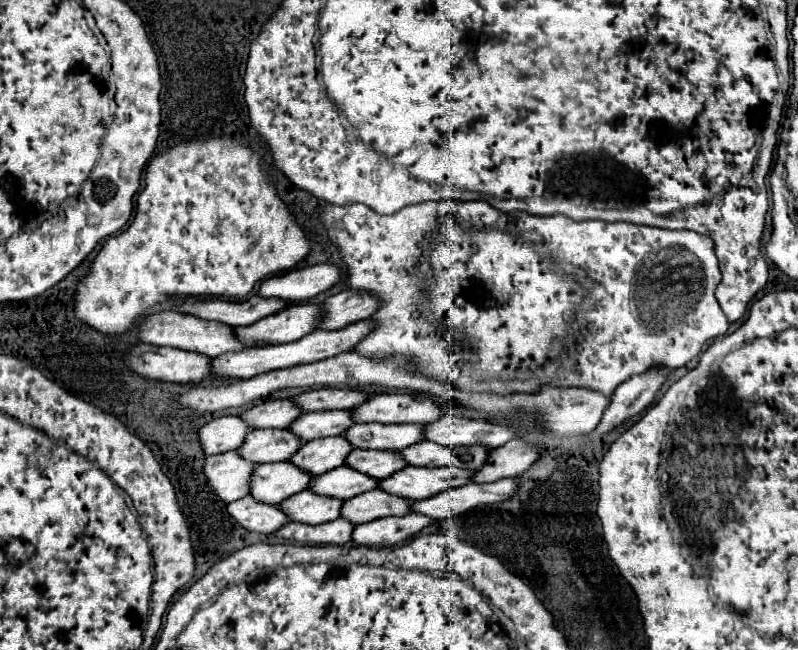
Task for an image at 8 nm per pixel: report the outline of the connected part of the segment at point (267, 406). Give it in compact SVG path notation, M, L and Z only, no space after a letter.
M267 400L241 412L241 418L253 428L287 428L299 414L293 400Z

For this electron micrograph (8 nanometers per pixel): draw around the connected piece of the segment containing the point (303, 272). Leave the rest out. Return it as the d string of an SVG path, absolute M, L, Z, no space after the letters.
M317 264L307 268L295 268L281 276L267 278L261 284L261 296L283 298L291 302L303 302L333 288L341 280L341 268L335 264Z

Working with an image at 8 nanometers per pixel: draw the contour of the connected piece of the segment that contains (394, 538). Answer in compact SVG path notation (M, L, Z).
M409 512L405 516L387 516L367 524L359 524L353 532L353 540L361 546L389 548L405 542L407 538L415 536L417 532L421 532L425 526L433 522L435 522L433 518L421 516L415 512Z

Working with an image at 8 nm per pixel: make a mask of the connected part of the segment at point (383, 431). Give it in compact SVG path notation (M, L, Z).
M353 424L345 438L355 448L373 450L401 450L423 440L423 424Z

